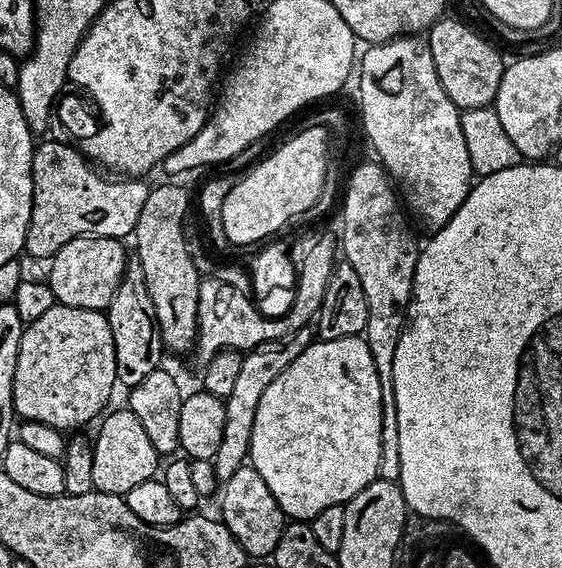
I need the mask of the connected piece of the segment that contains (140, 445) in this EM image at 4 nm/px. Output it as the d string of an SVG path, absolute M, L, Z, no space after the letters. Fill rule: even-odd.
M111 411L99 420L100 432L96 435L96 443L94 439L91 444L94 457L94 488L107 495L127 497L134 485L142 485L142 481L157 474L158 456L154 445L150 445L150 437L146 437L146 429L142 429L142 421L138 421L132 411Z

